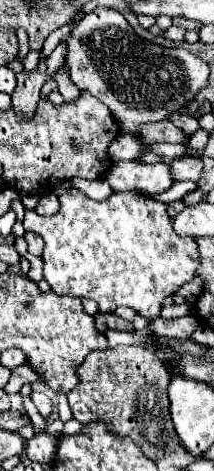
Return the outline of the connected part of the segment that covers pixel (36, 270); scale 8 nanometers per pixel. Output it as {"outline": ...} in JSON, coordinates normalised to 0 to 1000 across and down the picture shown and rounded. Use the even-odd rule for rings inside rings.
{"outline":[[[121,537],[121,550],[140,554],[140,580],[131,588],[150,597],[196,597],[201,594],[201,554],[192,546],[140,546],[140,537]]]}

